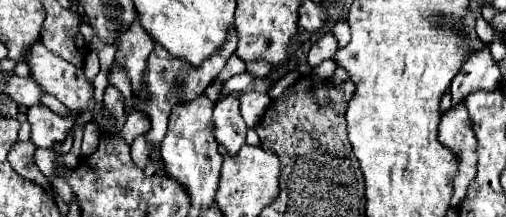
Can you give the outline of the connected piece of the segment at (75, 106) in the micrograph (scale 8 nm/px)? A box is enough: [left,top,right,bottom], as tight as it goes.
[24,41,94,113]

